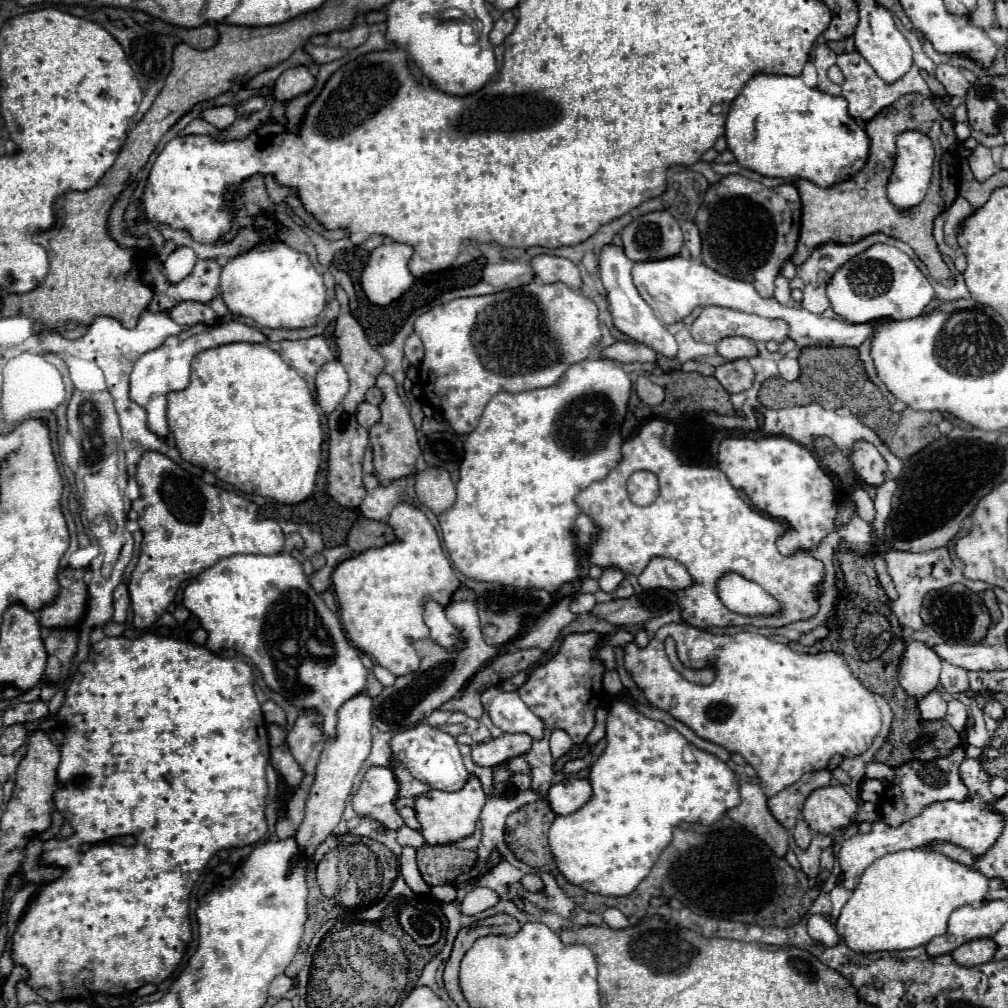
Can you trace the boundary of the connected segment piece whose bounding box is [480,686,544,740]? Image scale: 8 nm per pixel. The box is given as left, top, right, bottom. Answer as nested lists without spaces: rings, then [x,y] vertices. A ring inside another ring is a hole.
[[[492,686],[482,692],[480,700],[494,726],[498,726],[502,732],[524,732],[534,740],[542,738],[542,720],[522,702],[518,692],[504,692],[500,686]]]

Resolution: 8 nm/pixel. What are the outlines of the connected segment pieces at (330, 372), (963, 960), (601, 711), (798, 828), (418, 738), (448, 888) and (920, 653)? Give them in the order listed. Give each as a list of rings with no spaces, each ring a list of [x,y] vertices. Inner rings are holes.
[[[330,360],[316,374],[316,406],[322,414],[330,414],[348,392],[348,374],[338,360]]]
[[[980,938],[980,940],[970,940],[960,948],[956,948],[952,952],[952,958],[956,960],[956,964],[970,968],[976,964],[990,962],[994,956],[994,950],[996,950],[996,944],[990,938]]]
[[[604,706],[596,710],[596,724],[594,724],[592,732],[586,738],[588,744],[596,744],[600,738],[604,738],[604,732],[606,732],[606,714],[608,714],[608,710]]]
[[[798,820],[798,822],[796,822],[796,826],[794,826],[794,830],[792,830],[792,836],[794,836],[794,840],[796,840],[796,844],[798,844],[800,848],[808,848],[810,838],[812,838],[810,828],[808,828],[808,824],[806,824],[804,820]]]
[[[418,724],[414,728],[398,732],[390,738],[390,750],[392,750],[394,760],[406,766],[414,778],[428,784],[430,788],[444,790],[444,792],[456,792],[468,782],[468,772],[464,768],[456,740],[450,734],[442,732],[440,728]]]
[[[453,885],[434,886],[430,895],[440,903],[450,903],[456,899],[457,890]]]
[[[910,642],[906,646],[906,652],[898,668],[900,686],[908,696],[922,700],[938,686],[940,666],[942,666],[942,660],[930,646],[922,642]]]

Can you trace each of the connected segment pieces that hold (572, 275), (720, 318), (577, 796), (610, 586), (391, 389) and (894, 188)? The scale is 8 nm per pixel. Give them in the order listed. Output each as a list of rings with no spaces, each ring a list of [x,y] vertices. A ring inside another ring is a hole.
[[[540,254],[540,256],[532,258],[532,268],[536,272],[536,278],[544,284],[562,282],[562,284],[568,284],[570,288],[576,288],[576,290],[582,288],[582,278],[580,278],[576,264],[572,264],[566,258]]]
[[[704,306],[702,314],[694,320],[694,324],[690,326],[690,334],[694,340],[698,342],[708,342],[714,344],[722,338],[728,336],[744,336],[750,340],[760,340],[760,342],[768,342],[774,340],[778,344],[782,344],[788,338],[788,324],[784,320],[772,320],[772,318],[762,318],[756,314],[746,314],[746,312],[738,312],[738,310],[730,310],[730,308],[720,308],[720,306]]]
[[[568,778],[564,782],[552,784],[548,790],[548,804],[556,816],[568,816],[582,808],[592,796],[592,786],[584,778]]]
[[[612,566],[612,568],[604,568],[604,572],[602,572],[598,582],[600,582],[600,588],[604,592],[614,592],[622,580],[624,580],[624,572],[620,568]]]
[[[380,374],[376,386],[384,394],[384,400],[380,404],[382,420],[374,428],[370,428],[370,444],[372,444],[372,452],[374,452],[374,472],[380,480],[380,486],[388,486],[394,480],[410,476],[414,472],[416,460],[420,456],[420,446],[418,446],[418,436],[416,436],[414,422],[410,418],[410,410],[402,402],[402,398],[398,396],[392,376]]]
[[[914,130],[902,132],[896,140],[896,146],[898,146],[898,154],[896,154],[892,174],[888,180],[888,198],[896,210],[908,210],[908,208],[914,208],[916,204],[920,204],[926,196],[930,178],[932,178],[934,148],[932,148],[932,142],[928,136],[914,132]]]

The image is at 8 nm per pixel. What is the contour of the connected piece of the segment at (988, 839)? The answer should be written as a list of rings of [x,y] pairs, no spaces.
[[[966,758],[960,764],[960,778],[968,788],[968,798],[964,802],[934,802],[928,808],[924,808],[922,814],[910,818],[908,822],[900,824],[898,828],[892,828],[892,826],[884,824],[884,820],[880,820],[880,822],[872,824],[872,832],[858,833],[852,838],[846,838],[842,842],[842,848],[838,854],[838,862],[840,862],[842,874],[844,874],[842,886],[846,890],[854,890],[862,872],[884,854],[906,850],[906,848],[930,846],[932,842],[952,842],[964,850],[968,850],[974,858],[984,856],[994,846],[998,836],[1002,834],[1004,816],[994,810],[994,804],[998,798],[988,788],[988,778],[980,766],[979,759]]]

